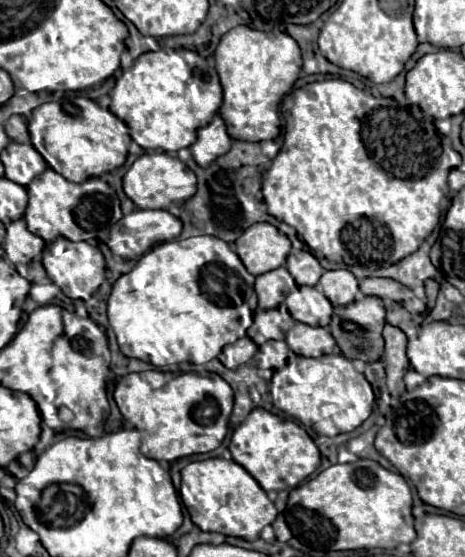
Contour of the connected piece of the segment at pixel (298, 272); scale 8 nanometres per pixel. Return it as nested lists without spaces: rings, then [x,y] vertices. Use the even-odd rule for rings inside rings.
[[[310,252],[290,254],[286,260],[286,268],[298,286],[316,286],[322,276],[322,266]]]

